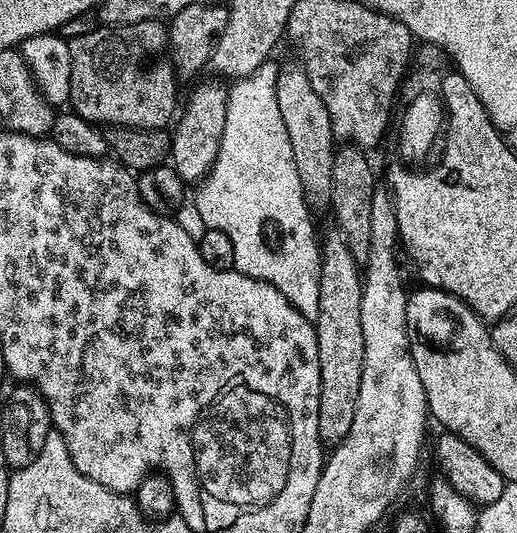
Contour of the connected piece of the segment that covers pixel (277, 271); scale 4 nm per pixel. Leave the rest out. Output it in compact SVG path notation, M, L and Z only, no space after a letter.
M269 61L244 79L237 79L227 88L225 128L222 129L220 148L206 178L199 184L196 207L188 201L175 208L174 218L182 230L194 240L202 238L204 231L221 230L230 237L233 245L232 267L246 277L266 281L290 301L290 305L303 315L314 317L318 313L318 285L320 284L320 256L318 235L312 228L312 215L304 204L306 192L298 177L294 157L290 149L290 137L286 137L286 125L282 125L282 113L278 113L276 96L277 64Z

